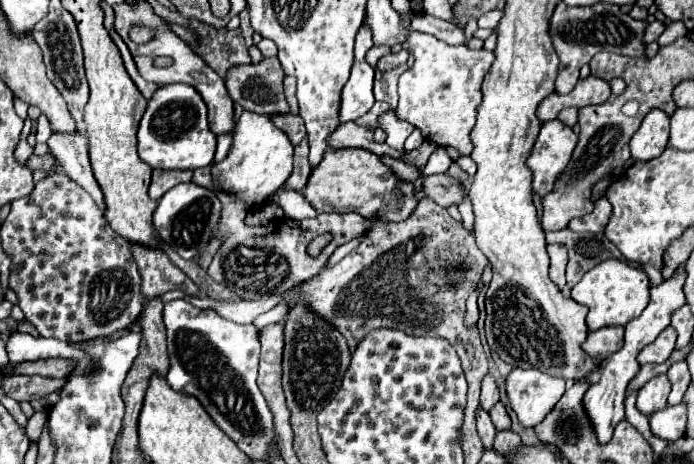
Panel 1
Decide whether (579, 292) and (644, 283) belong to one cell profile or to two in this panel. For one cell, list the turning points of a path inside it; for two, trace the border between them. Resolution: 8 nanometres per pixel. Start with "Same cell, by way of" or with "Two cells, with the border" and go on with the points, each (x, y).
Same cell, by way of (609, 283), (638, 287)

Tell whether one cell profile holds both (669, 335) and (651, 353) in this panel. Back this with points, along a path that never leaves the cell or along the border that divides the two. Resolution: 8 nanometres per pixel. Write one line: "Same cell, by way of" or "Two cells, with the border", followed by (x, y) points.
Same cell, by way of (669, 344)

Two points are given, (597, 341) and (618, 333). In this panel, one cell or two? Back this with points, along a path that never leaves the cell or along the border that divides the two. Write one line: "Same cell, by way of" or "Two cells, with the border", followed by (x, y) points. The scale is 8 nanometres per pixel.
Same cell, by way of (606, 332)

